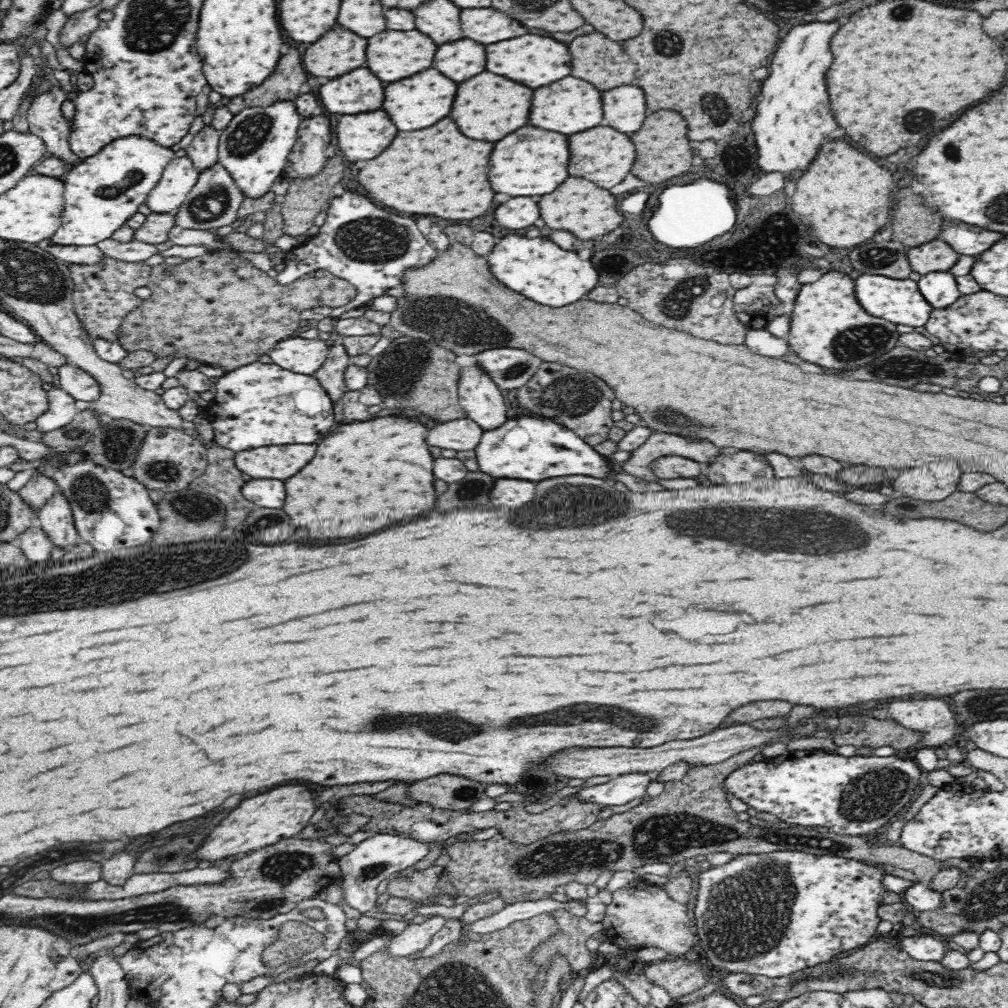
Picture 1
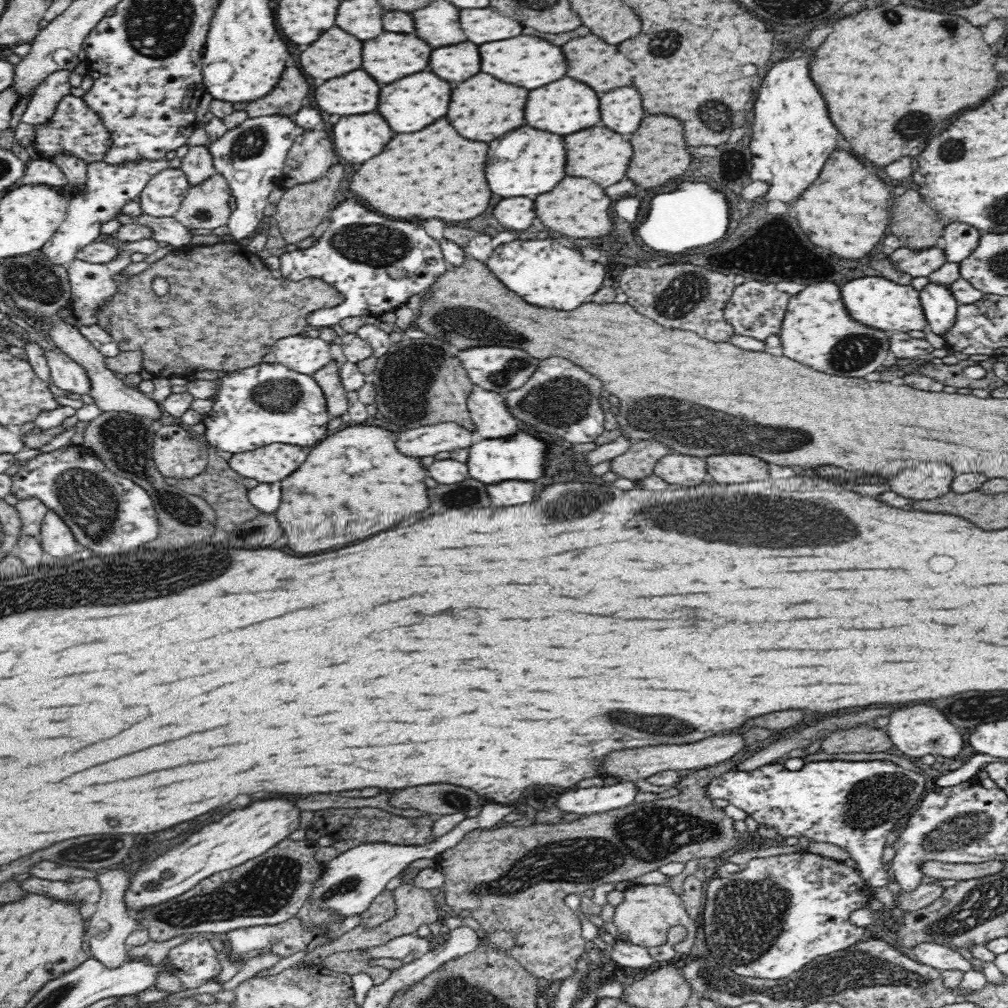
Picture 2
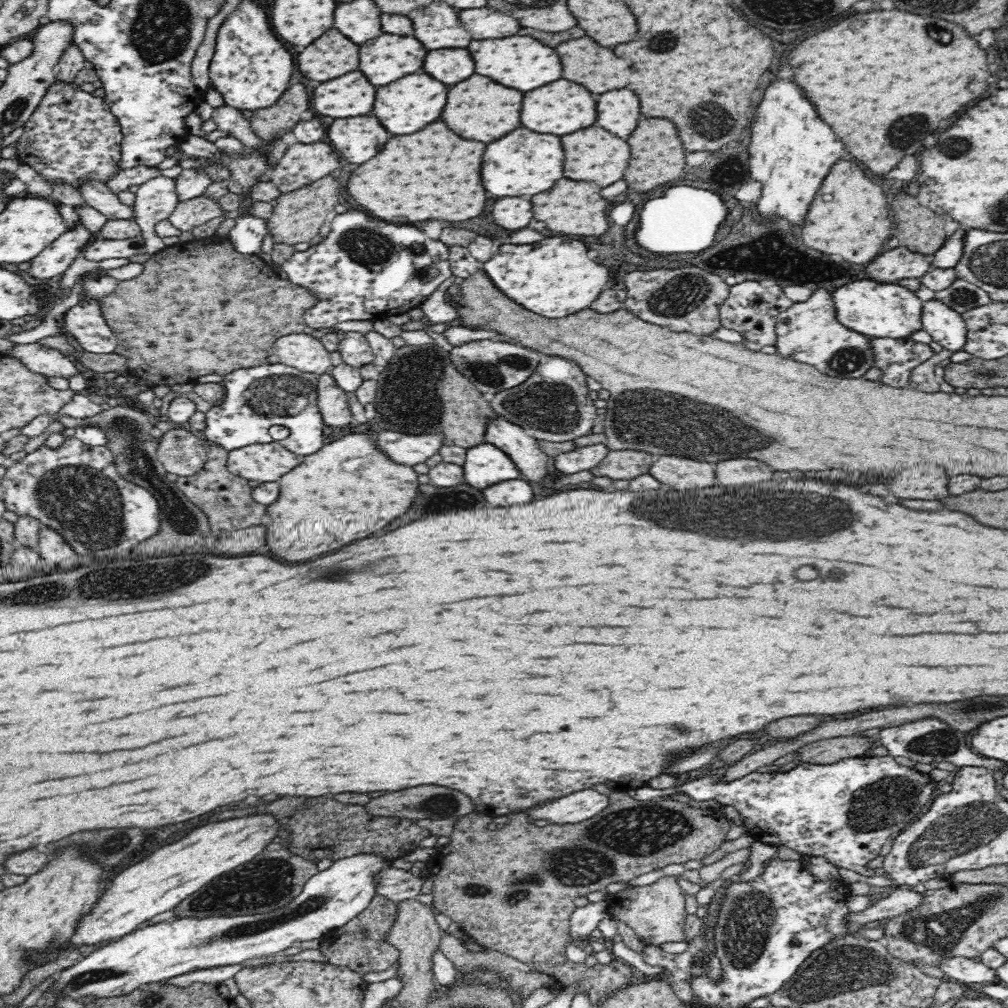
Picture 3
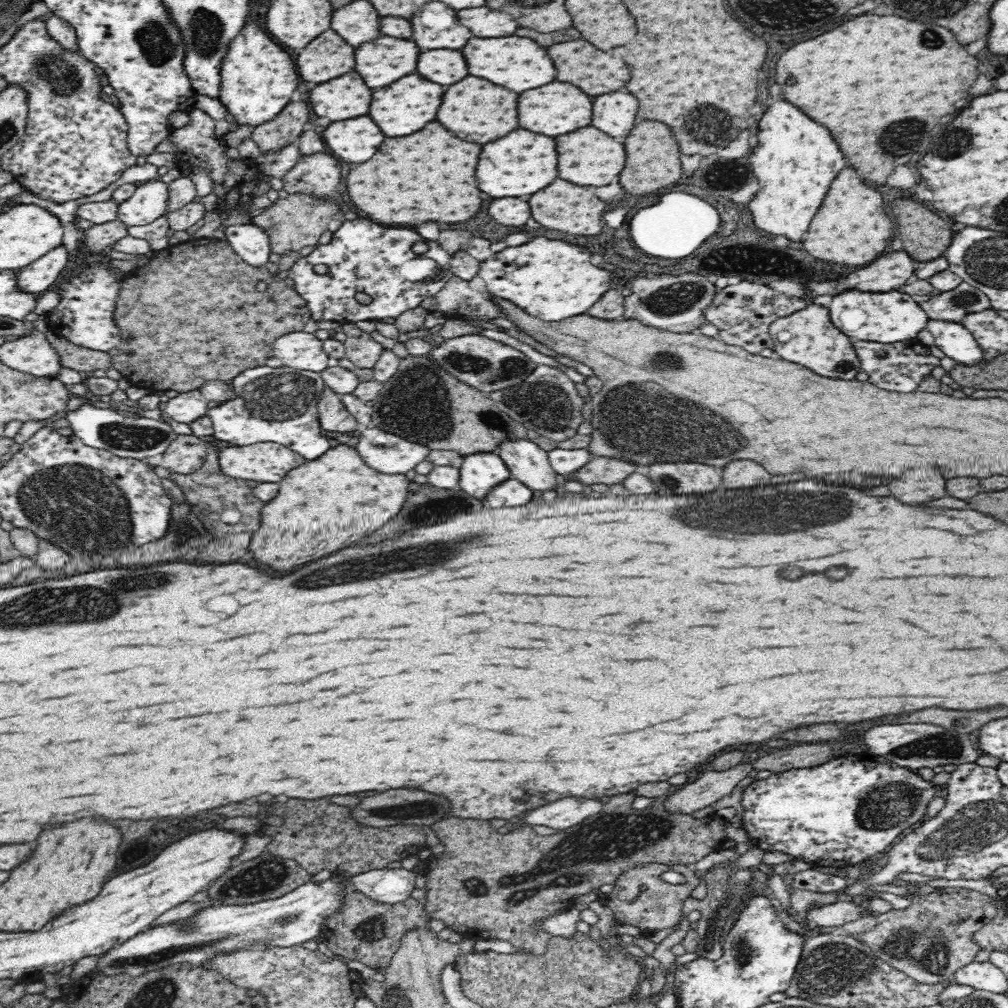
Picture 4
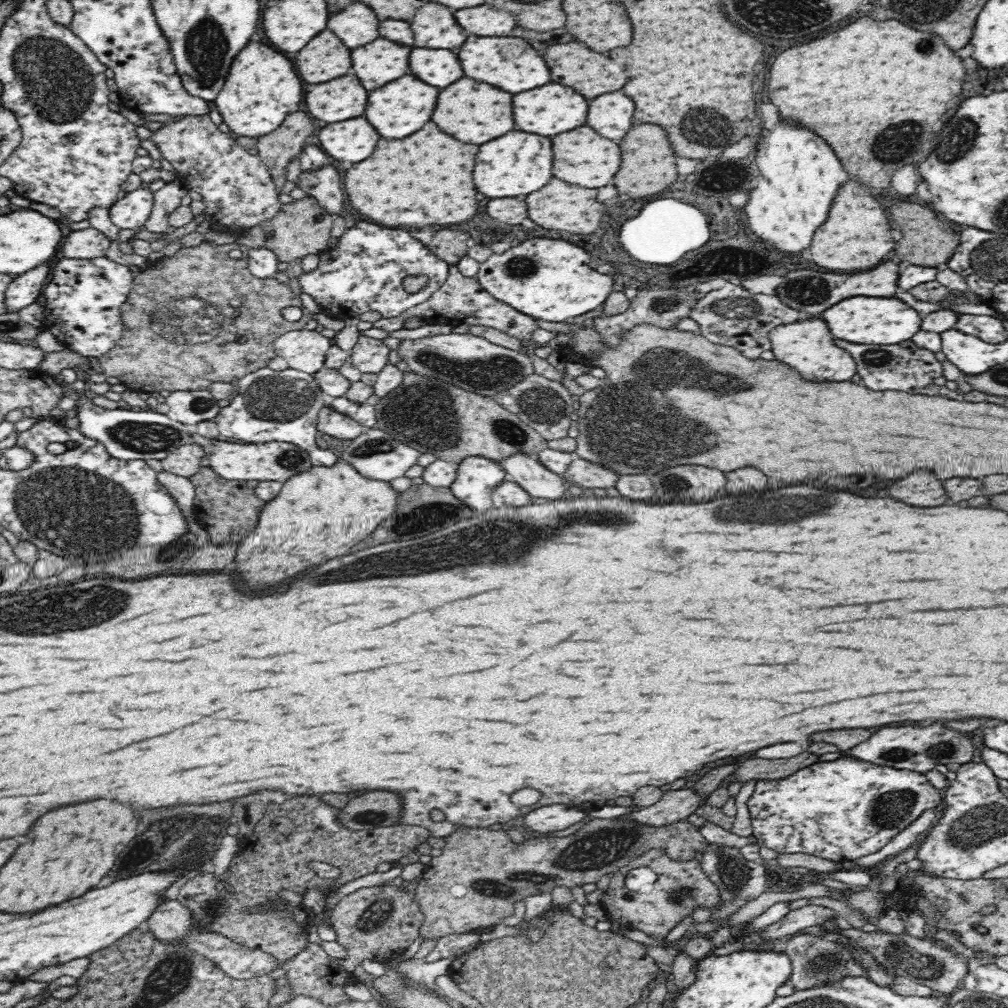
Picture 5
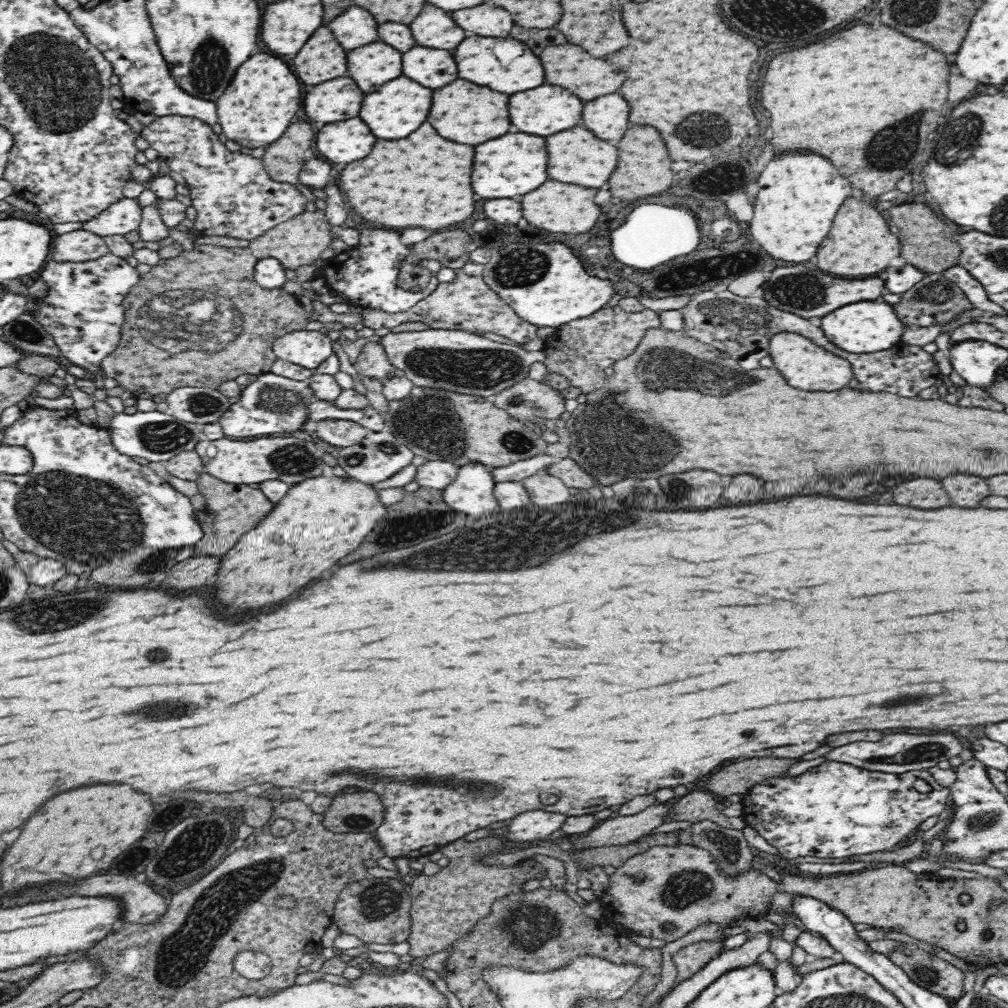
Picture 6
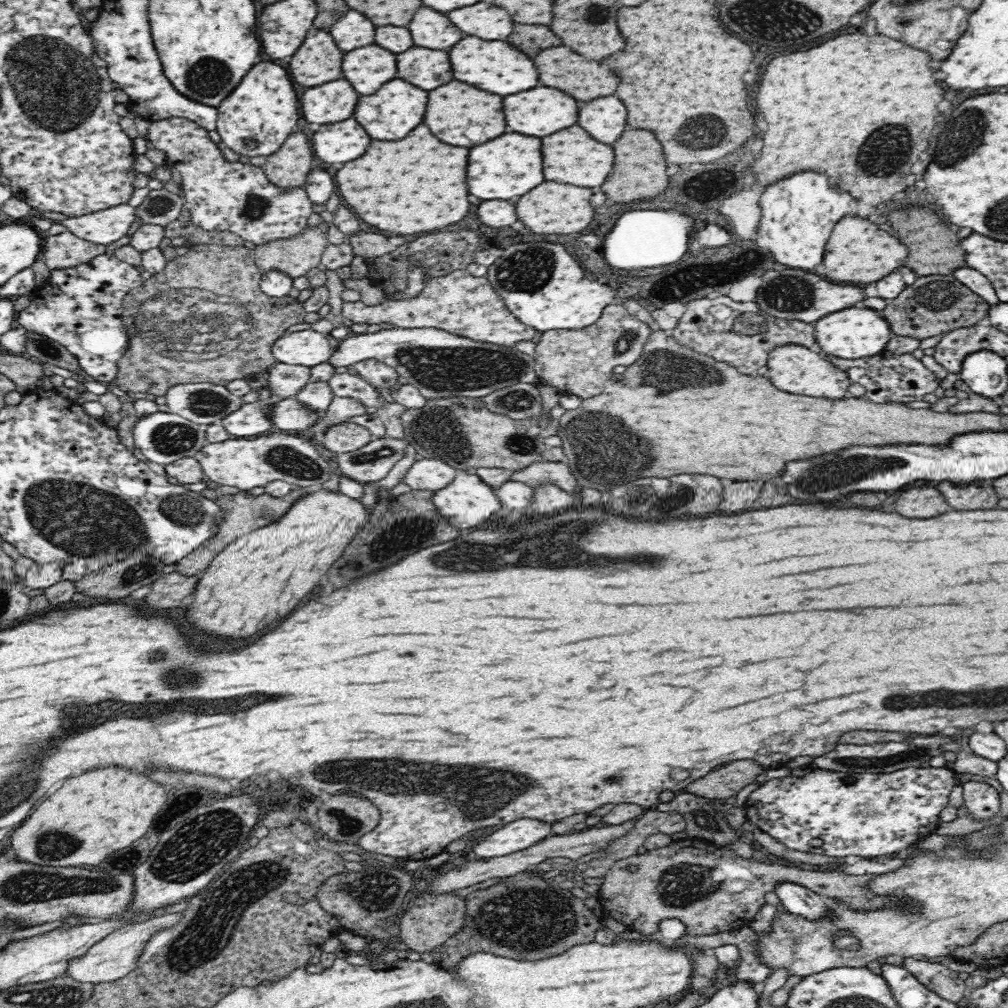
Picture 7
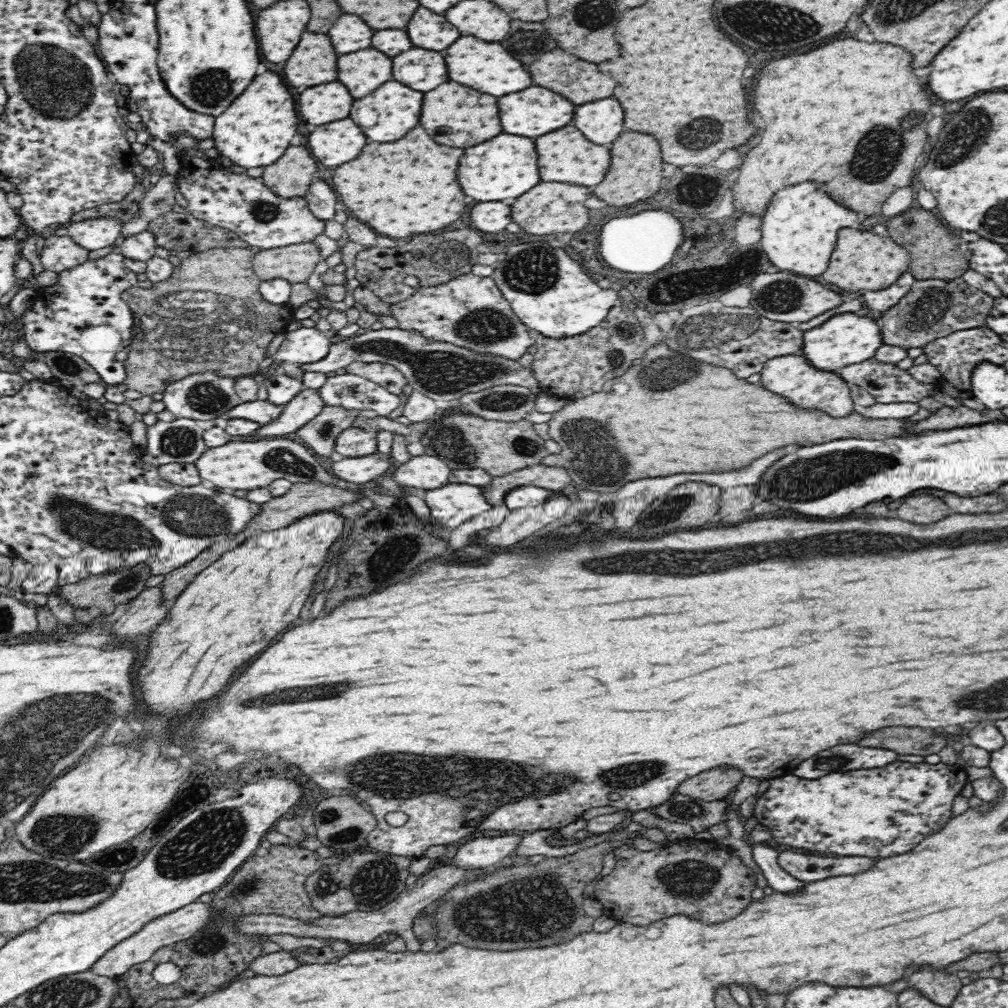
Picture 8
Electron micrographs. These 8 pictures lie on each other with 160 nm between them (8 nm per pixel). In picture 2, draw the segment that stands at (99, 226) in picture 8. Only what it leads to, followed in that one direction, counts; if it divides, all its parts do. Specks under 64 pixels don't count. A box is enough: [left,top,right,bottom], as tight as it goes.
[67,166,190,327]

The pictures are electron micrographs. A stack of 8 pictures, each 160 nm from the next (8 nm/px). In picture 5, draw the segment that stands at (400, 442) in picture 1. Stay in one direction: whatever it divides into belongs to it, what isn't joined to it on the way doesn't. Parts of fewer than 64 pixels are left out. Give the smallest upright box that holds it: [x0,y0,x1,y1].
[236,460,399,590]

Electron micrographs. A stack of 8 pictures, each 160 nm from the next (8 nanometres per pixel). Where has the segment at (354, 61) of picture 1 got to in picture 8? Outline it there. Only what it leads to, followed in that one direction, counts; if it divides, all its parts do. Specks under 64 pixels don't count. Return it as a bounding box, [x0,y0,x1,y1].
[284,32,338,88]

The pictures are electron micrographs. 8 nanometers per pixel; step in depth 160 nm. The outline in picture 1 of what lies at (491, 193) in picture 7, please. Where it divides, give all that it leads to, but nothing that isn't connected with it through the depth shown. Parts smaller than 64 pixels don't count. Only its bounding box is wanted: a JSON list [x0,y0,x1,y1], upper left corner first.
[488,126,568,196]

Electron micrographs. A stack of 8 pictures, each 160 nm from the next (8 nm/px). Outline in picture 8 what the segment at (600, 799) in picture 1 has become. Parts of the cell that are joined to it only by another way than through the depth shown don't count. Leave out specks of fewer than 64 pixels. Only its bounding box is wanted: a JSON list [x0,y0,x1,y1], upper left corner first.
[452,833,522,868]

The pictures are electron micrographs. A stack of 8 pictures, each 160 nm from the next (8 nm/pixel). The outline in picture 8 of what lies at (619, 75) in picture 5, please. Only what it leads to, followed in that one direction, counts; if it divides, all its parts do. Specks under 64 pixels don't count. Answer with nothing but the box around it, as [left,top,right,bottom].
[530,48,618,104]

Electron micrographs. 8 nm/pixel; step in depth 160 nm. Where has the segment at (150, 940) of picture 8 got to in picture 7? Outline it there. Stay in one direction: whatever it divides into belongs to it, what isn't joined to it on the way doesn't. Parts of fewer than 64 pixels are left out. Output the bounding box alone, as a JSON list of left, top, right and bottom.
[64,913,182,984]

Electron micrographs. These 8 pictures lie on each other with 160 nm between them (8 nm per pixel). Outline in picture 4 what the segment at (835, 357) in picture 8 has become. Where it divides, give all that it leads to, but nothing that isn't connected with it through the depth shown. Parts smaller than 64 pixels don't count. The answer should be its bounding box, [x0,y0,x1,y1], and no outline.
[828,290,929,344]

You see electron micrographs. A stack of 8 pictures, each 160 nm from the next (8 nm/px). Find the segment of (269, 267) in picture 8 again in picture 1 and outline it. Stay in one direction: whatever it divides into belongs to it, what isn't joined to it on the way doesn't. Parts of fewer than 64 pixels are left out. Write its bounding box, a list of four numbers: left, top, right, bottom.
[282,155,344,237]

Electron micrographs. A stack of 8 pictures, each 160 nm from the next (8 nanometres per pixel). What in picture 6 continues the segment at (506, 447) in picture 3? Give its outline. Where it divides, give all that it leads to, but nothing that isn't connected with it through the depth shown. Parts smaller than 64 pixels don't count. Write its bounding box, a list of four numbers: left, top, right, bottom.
[521,471,570,506]

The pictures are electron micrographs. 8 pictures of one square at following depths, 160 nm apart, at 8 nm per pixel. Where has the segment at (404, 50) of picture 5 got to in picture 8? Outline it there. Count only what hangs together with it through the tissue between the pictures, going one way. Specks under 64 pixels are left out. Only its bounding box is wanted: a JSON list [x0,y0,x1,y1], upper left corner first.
[338,48,392,98]

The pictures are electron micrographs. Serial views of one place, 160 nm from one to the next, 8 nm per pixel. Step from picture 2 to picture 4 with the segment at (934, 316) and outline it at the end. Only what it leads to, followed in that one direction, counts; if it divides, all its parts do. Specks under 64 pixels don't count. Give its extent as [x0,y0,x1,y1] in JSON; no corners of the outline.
[924,318,989,366]

